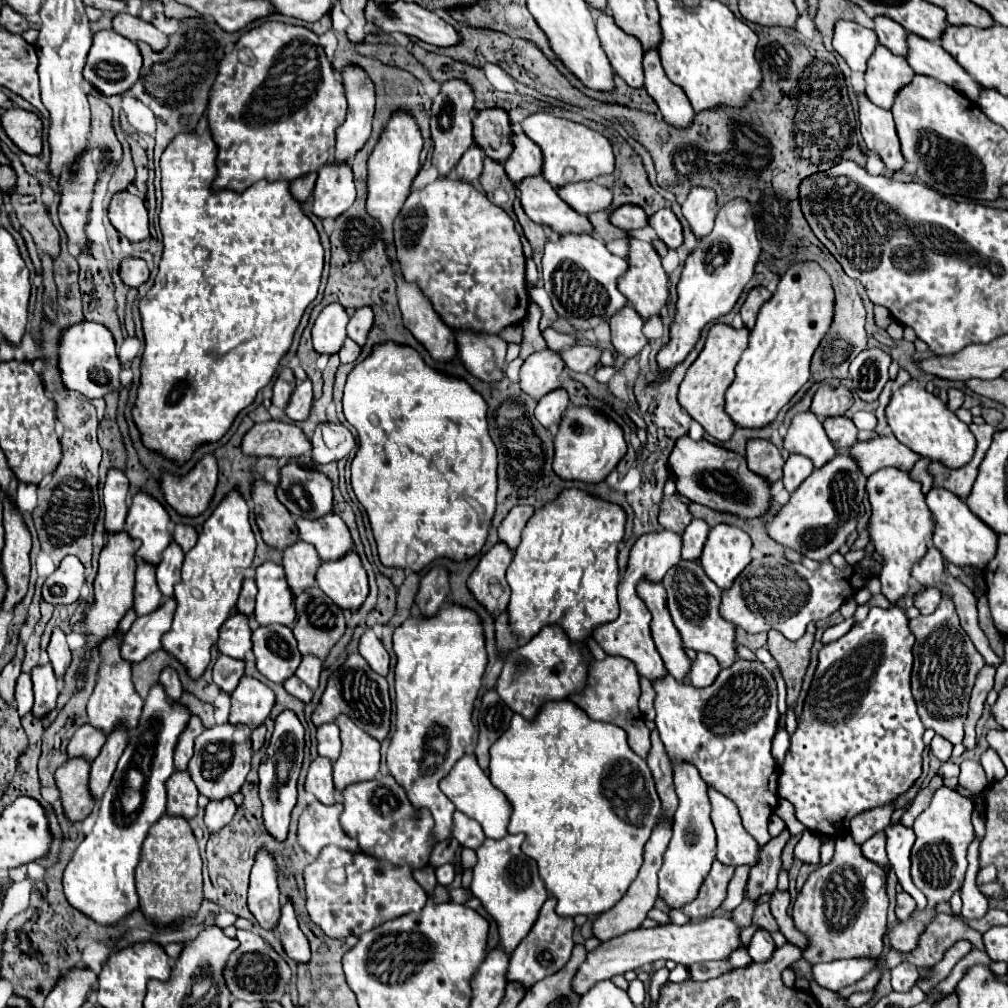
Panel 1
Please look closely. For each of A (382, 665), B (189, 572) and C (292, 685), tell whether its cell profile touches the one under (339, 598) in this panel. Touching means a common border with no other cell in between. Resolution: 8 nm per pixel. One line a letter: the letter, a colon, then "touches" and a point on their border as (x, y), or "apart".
A: apart
B: apart
C: apart

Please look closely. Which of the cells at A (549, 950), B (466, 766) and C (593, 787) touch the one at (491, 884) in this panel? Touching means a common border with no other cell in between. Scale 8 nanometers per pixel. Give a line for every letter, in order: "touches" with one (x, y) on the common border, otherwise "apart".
A: touches (531, 927)
B: touches (496, 839)
C: touches (532, 859)

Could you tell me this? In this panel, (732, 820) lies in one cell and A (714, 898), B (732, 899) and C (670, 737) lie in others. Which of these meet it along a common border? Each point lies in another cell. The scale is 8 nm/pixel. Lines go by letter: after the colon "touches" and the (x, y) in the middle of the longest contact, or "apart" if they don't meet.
A: touches (723, 863)
B: touches (743, 864)
C: touches (738, 813)

